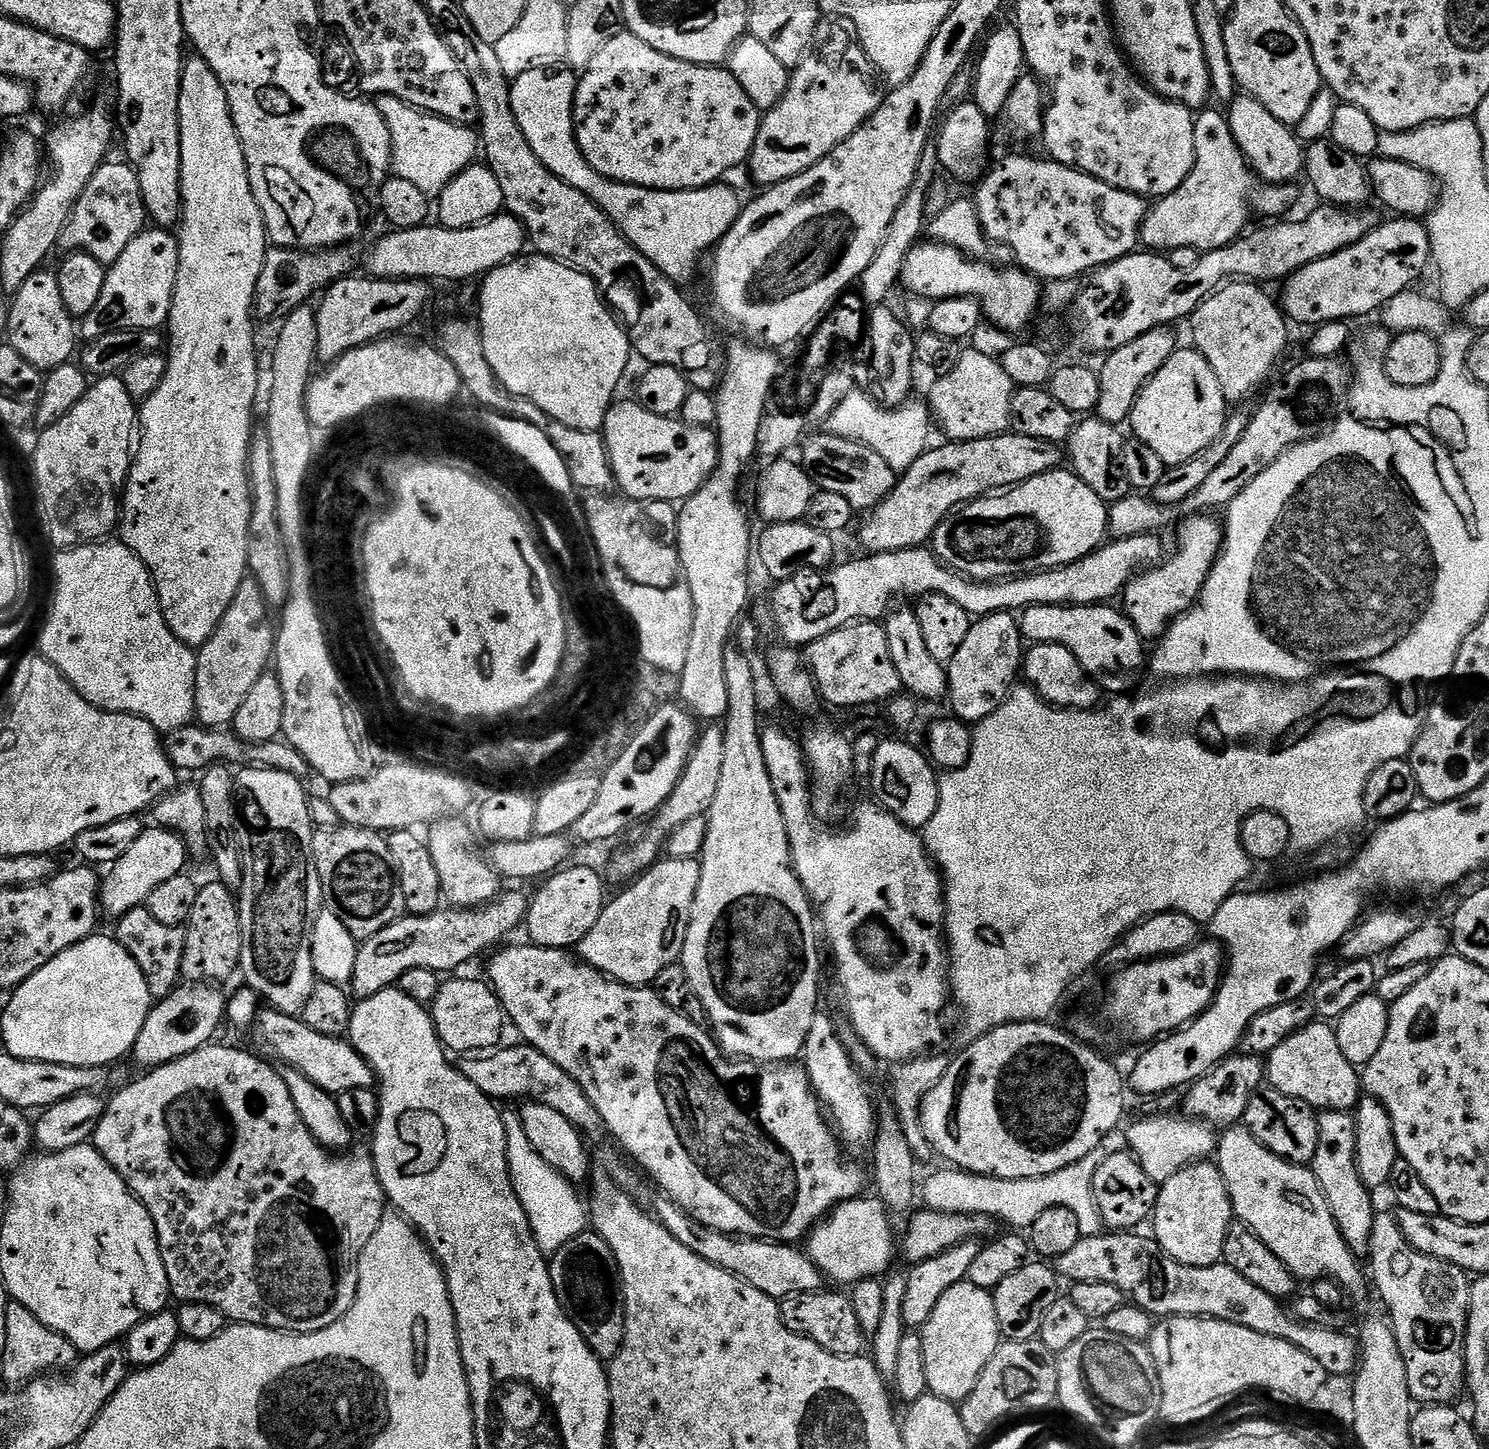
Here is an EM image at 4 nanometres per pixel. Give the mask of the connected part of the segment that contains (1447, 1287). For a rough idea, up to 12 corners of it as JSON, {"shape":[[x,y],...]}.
{"shape":[[1381,1211],[1367,1257],[1413,1401],[1466,1392],[1470,1276]]}

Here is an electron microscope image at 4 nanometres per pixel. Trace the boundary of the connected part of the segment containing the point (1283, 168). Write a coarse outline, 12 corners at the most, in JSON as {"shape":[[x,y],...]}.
{"shape":[[1247,94],[1227,105],[1234,142],[1264,182],[1304,172],[1305,145]]}

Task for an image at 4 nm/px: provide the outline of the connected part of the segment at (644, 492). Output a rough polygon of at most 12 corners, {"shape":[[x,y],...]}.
{"shape":[[613,403],[602,429],[633,502],[689,500],[720,455],[712,428]]}

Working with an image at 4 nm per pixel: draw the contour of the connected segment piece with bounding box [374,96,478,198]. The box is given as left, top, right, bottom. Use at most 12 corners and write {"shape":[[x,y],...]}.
{"shape":[[374,103],[392,172],[429,198],[477,159],[475,127]]}

